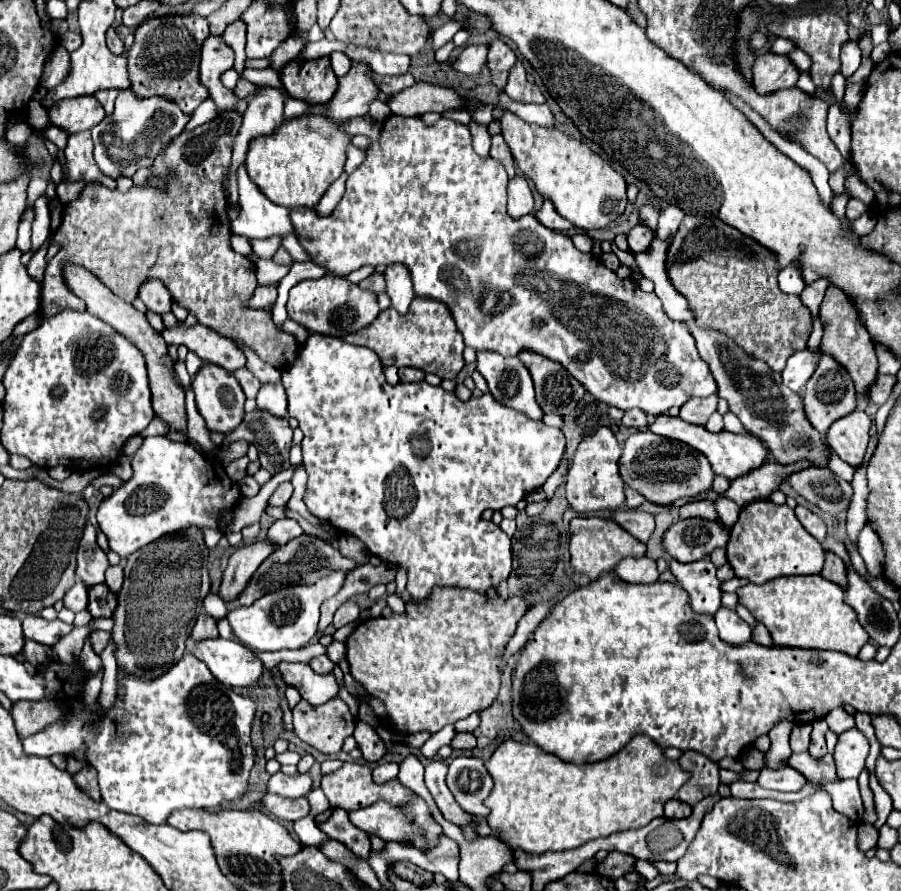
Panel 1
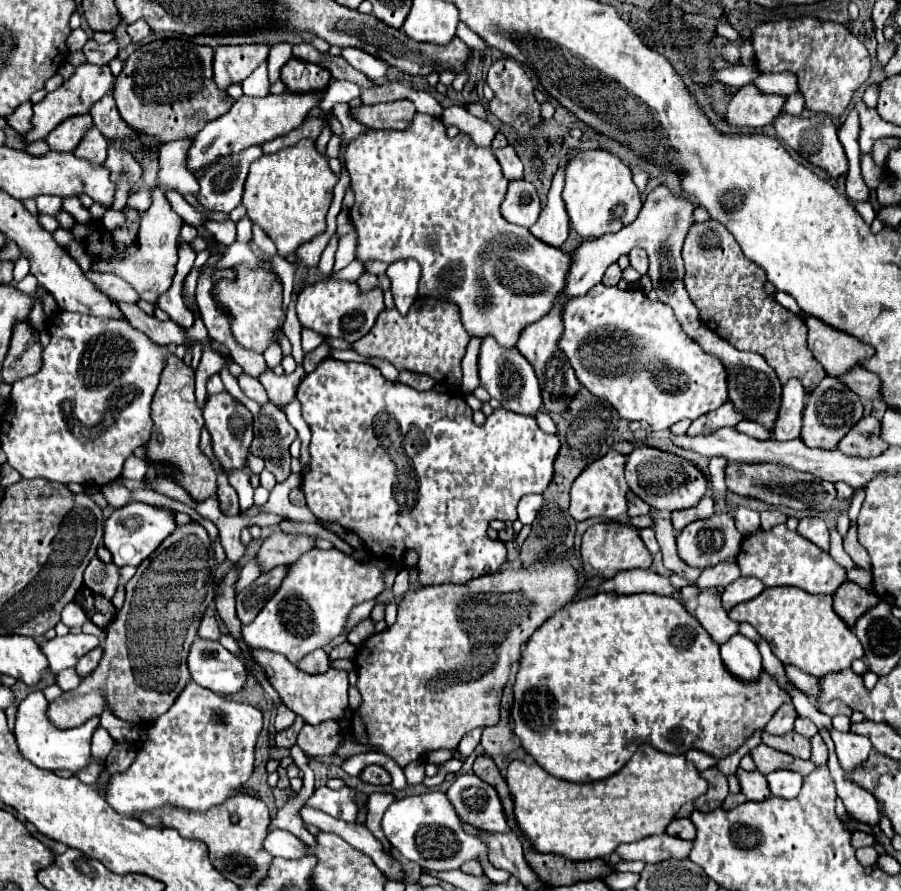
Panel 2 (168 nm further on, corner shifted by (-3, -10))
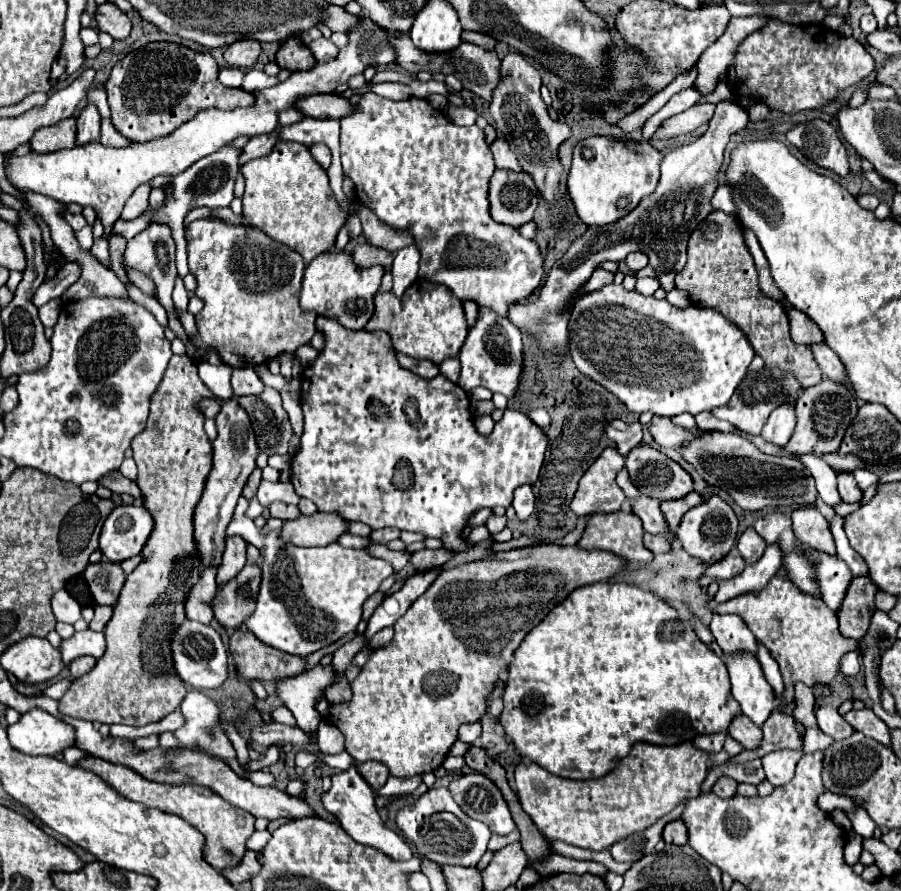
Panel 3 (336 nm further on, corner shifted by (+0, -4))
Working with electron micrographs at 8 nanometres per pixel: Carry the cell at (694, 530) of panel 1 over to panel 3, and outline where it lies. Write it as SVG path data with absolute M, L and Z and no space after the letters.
M710 496L700 506L694 506L692 510L688 510L684 514L676 534L678 534L678 540L682 542L682 548L690 556L696 556L706 564L714 564L714 562L722 560L734 546L736 530L738 530L738 518L734 514L734 510L722 498Z

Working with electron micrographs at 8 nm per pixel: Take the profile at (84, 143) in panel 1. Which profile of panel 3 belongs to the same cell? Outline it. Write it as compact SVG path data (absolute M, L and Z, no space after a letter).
M88 104L80 110L76 118L76 144L88 144L92 140L100 140L100 112L94 104Z

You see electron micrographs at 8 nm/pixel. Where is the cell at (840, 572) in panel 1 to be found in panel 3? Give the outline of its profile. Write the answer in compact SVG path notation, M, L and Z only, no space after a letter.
M858 576L852 580L844 604L838 612L840 620L840 634L852 640L862 640L868 626L872 612L876 610L874 606L874 596L876 596L876 584L868 576Z

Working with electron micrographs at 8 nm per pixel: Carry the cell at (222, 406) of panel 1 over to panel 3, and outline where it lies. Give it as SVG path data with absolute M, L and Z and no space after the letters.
M226 400L222 402L222 410L216 416L216 428L218 428L218 438L212 442L214 444L214 466L206 478L206 488L202 492L202 498L198 500L194 508L194 540L196 540L196 552L200 556L202 566L220 566L222 554L224 554L224 538L226 538L226 528L232 520L236 502L242 494L242 488L256 468L256 456L258 456L258 446L254 440L254 432L248 420L248 414L236 400Z

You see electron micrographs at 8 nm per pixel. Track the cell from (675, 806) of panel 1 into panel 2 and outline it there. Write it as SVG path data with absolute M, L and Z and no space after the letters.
M675 818L667 826L667 834L679 836L679 838L685 838L685 840L693 840L695 838L695 826L689 818Z

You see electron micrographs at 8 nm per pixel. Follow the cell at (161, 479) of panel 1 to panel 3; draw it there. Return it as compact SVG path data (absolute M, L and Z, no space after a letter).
M118 506L102 526L100 552L110 562L124 562L142 552L152 532L152 516L144 506Z

